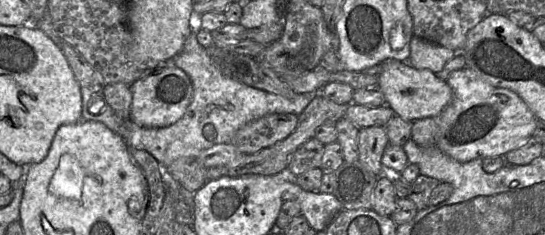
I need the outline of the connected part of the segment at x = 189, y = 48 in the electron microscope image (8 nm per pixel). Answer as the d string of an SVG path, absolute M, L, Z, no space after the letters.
M190 33L183 49L173 59L172 65L183 70L190 78L193 95L184 115L174 124L162 128L143 127L131 119L120 119L107 104L102 92L94 93L81 87L82 119L103 123L118 134L128 146L144 150L162 166L167 167L181 157L198 158L200 153L214 145L231 143L236 132L245 124L274 113L299 115L317 96L316 92L295 94L286 98L271 92L250 87L223 76L213 65L206 48Z

